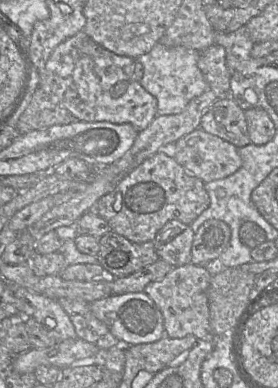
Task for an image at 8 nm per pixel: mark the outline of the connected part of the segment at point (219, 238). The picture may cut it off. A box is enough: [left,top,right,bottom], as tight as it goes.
[191,219,231,266]

